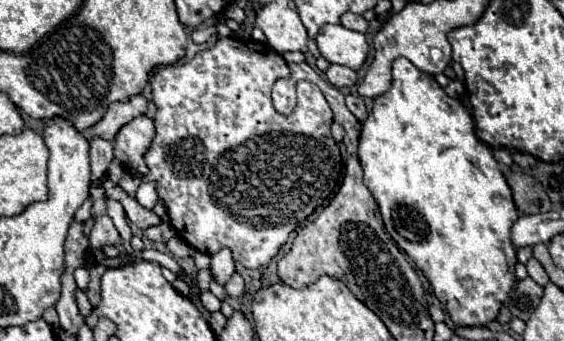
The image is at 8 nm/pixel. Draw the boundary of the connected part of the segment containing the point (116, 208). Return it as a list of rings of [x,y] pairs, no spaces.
[[[111,199],[107,211],[109,211],[109,215],[111,215],[111,219],[113,219],[113,223],[115,223],[119,235],[123,237],[123,241],[129,243],[133,235],[131,235],[131,229],[129,229],[129,225],[127,225],[127,217],[125,217],[125,209],[123,209],[123,205],[121,205],[119,201],[113,201],[113,199]]]

